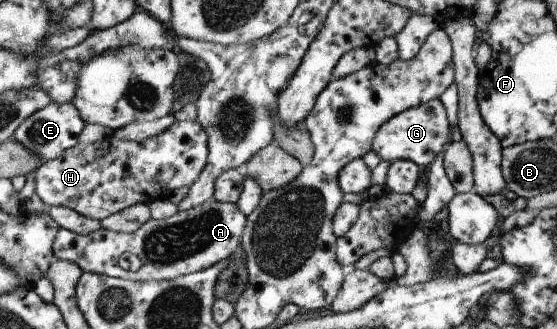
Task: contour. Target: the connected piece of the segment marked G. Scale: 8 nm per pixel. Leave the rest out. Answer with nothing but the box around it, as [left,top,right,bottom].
[373,98,449,168]

